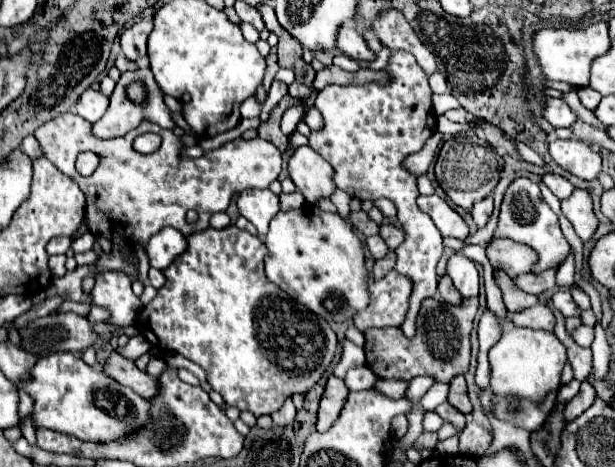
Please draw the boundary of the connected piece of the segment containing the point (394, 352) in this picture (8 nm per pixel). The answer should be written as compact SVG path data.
M427 297L417 315L417 335L407 339L399 327L381 327L365 331L367 367L381 379L413 379L417 375L433 377L437 383L449 383L455 375L465 375L469 369L469 333L477 313L477 297L463 299L461 305L445 303L437 297Z

